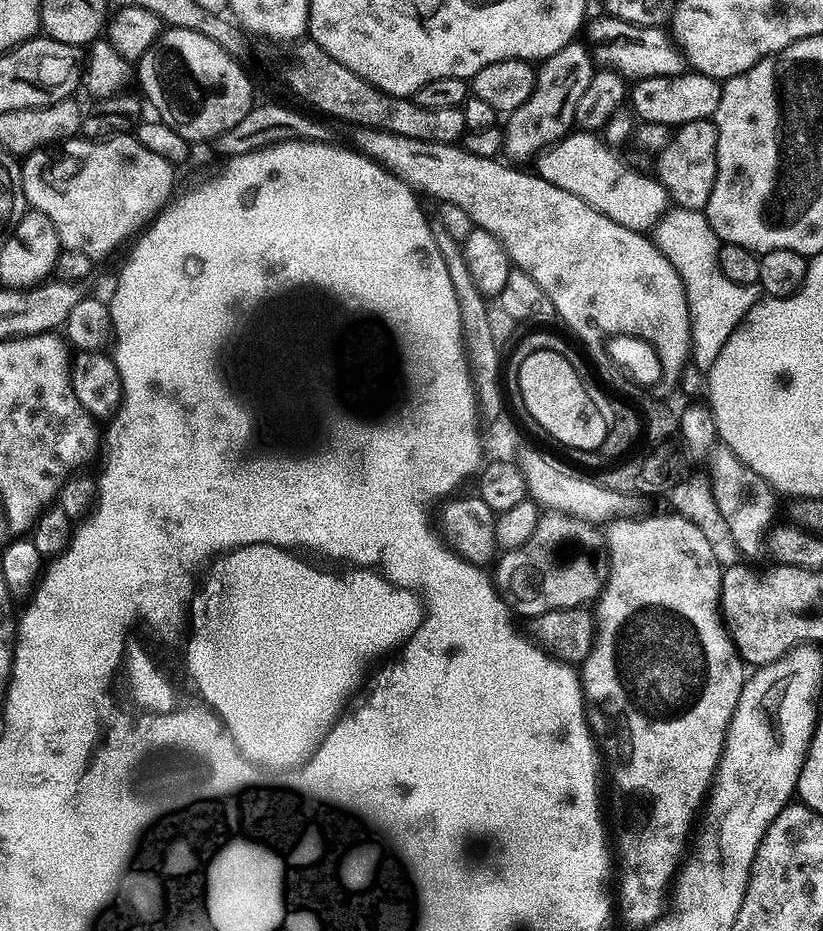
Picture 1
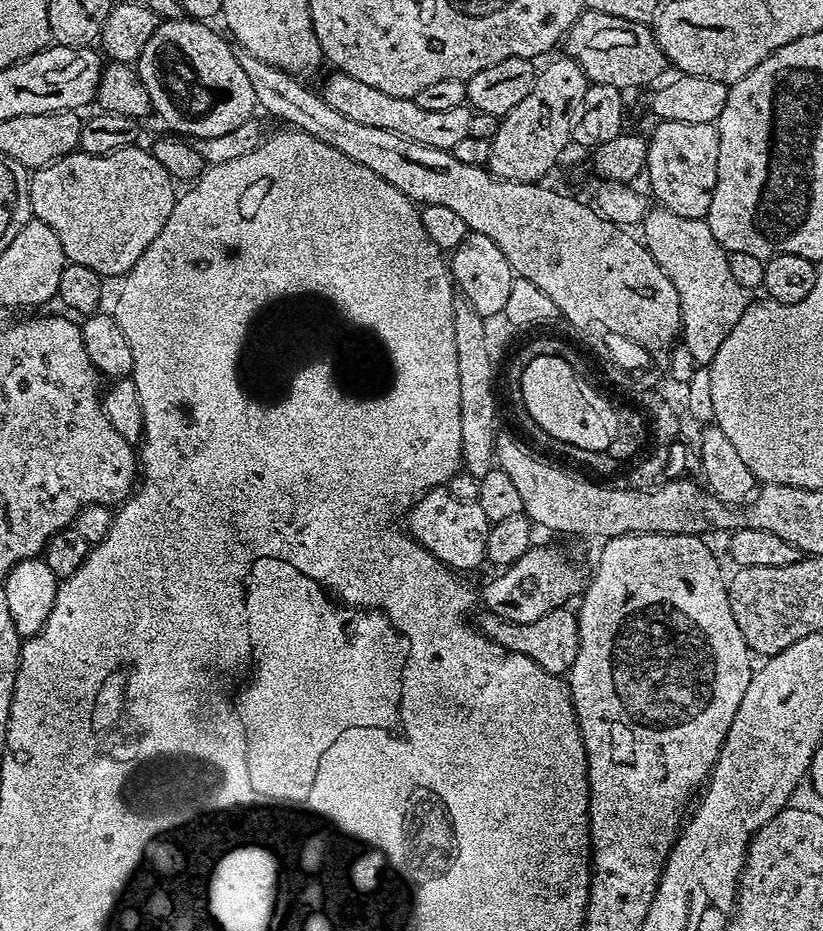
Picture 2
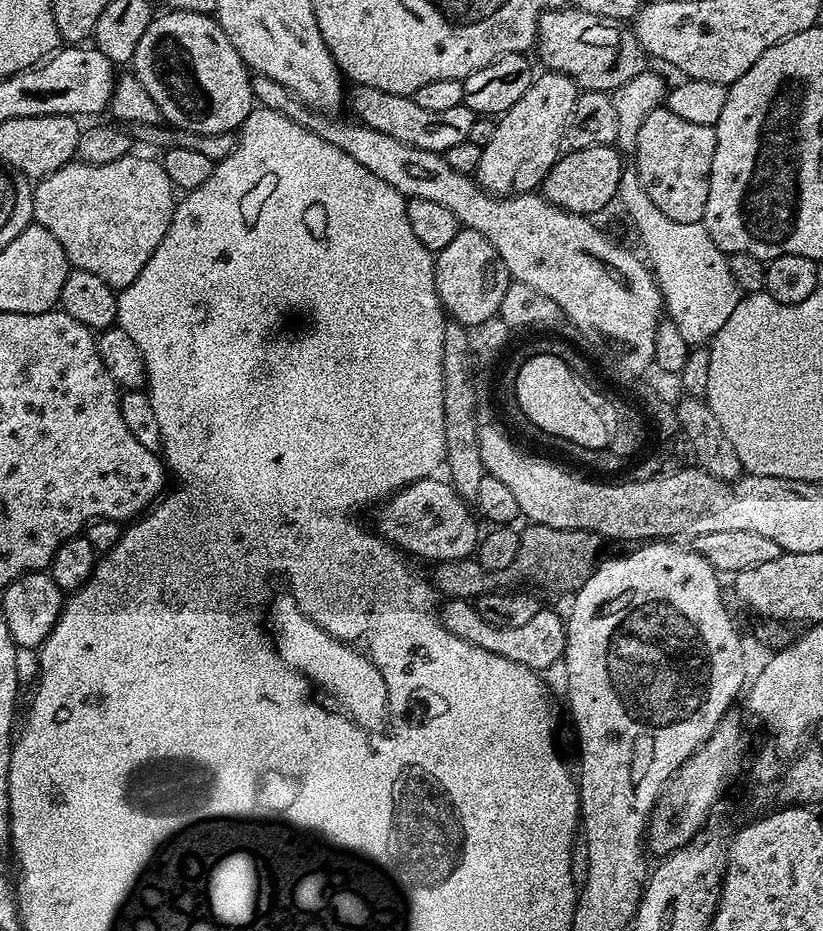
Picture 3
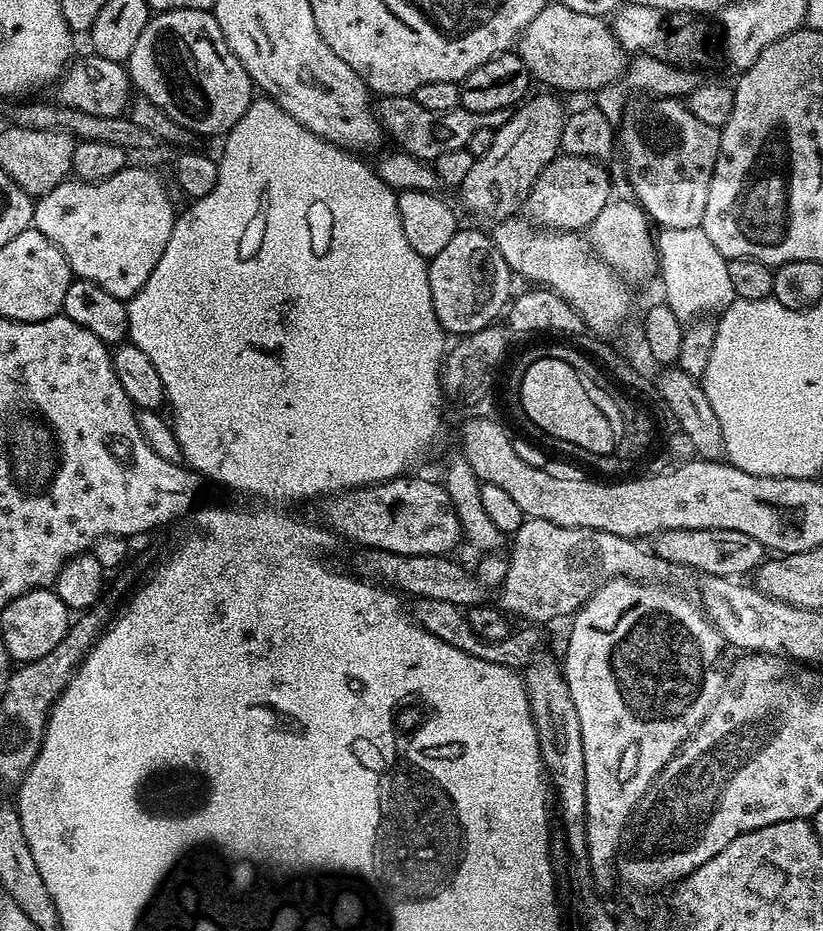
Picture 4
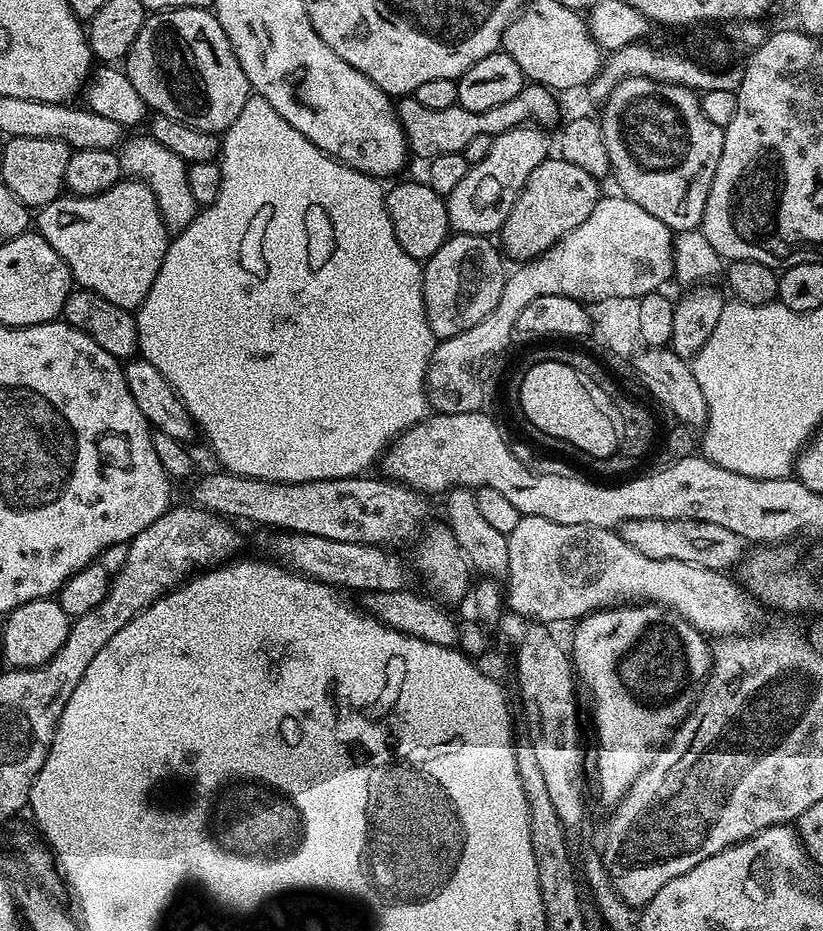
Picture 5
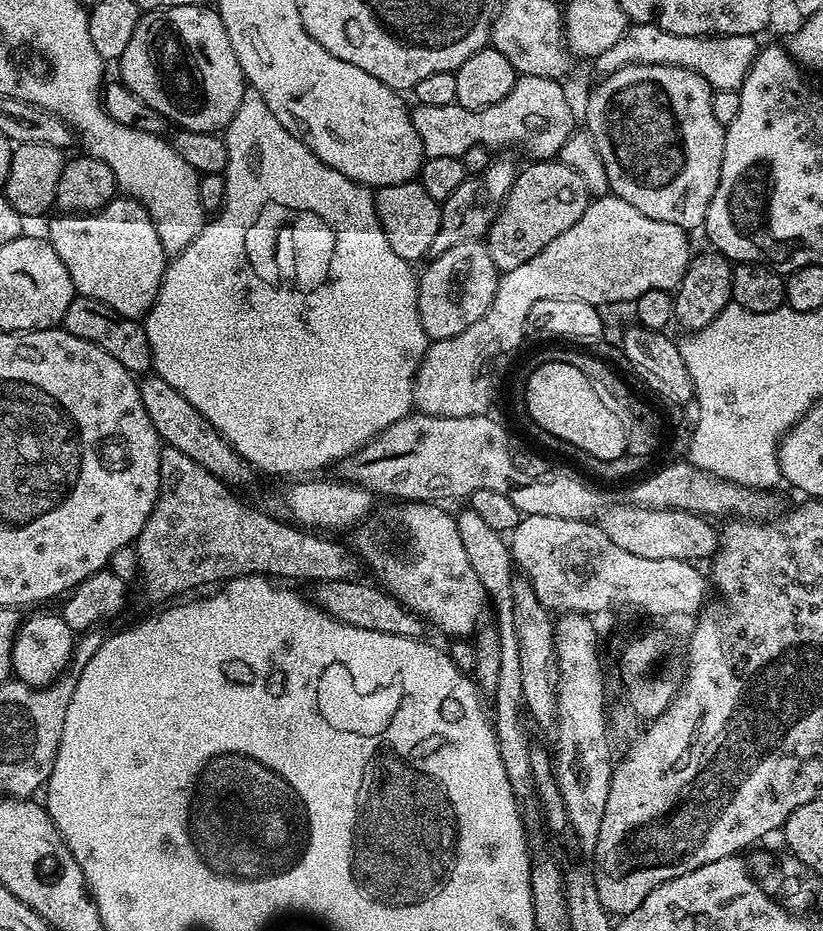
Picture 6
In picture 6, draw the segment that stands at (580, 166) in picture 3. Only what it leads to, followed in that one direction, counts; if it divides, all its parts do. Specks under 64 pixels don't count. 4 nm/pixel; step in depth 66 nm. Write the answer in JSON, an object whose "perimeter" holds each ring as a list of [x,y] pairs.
{"perimeter":[[[559,159],[541,160],[529,165],[529,168],[521,167],[517,171],[516,181],[512,183],[512,189],[486,237],[490,258],[494,258],[494,266],[500,274],[530,262],[538,250],[550,246],[558,234],[570,230],[590,203],[586,182],[582,182],[582,178],[574,174],[570,166],[561,164]]]}

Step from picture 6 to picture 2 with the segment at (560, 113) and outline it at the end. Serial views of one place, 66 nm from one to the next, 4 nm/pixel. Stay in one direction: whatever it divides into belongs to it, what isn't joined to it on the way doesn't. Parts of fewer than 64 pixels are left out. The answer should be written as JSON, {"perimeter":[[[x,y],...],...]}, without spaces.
{"perimeter":[[[329,71],[324,80],[322,95],[324,100],[334,106],[346,118],[354,122],[363,122],[366,126],[378,126],[378,130],[390,130],[402,138],[410,138],[414,142],[422,142],[426,146],[451,149],[460,139],[466,138],[470,130],[471,107],[455,108],[454,110],[431,111],[422,110],[415,99],[394,98],[390,94],[382,94],[382,90],[374,90],[366,86],[366,82],[358,82],[358,78],[350,78],[345,72]]]}

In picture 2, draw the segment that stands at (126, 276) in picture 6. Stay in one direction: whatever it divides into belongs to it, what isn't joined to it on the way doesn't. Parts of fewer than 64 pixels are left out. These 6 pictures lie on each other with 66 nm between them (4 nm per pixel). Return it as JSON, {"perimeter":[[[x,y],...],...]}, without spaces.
{"perimeter":[[[140,147],[115,148],[103,156],[77,150],[31,173],[28,193],[33,217],[46,222],[46,226],[50,226],[54,234],[58,234],[65,261],[90,266],[90,270],[94,270],[102,278],[123,278],[136,265],[138,258],[146,254],[146,246],[150,246],[150,242],[154,242],[154,238],[162,234],[162,226],[166,226],[176,205],[178,188],[175,188],[177,185],[166,167],[158,162],[147,147]]]}

